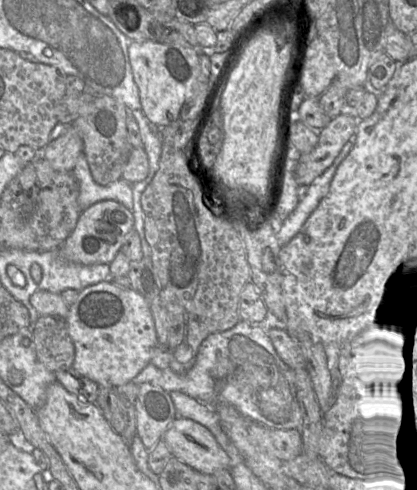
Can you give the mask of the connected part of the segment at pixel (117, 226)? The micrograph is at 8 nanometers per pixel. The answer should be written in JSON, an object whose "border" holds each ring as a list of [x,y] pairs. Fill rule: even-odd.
{"border":[[[113,200],[99,201],[82,211],[75,229],[59,248],[60,257],[72,263],[83,265],[110,264],[126,237],[134,229],[132,211]]]}

